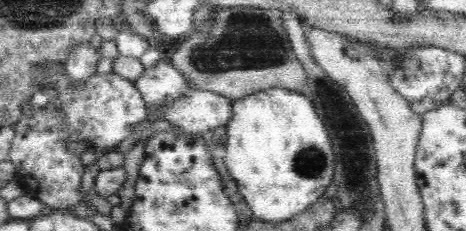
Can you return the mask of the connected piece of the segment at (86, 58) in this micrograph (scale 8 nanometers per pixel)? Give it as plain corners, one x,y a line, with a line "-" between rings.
89,41
79,43
65,62
71,86
84,85
95,74
100,58
102,53
95,51

